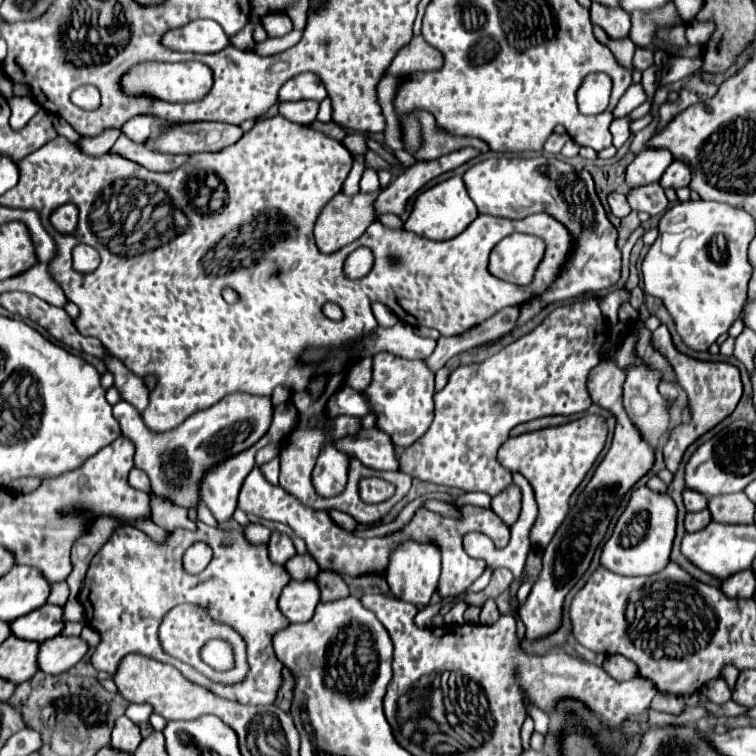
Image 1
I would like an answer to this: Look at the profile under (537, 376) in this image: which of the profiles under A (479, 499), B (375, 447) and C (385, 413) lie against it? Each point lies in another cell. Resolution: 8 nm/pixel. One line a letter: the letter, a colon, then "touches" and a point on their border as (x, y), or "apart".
A: touches (477, 491)
B: touches (398, 462)
C: touches (430, 423)

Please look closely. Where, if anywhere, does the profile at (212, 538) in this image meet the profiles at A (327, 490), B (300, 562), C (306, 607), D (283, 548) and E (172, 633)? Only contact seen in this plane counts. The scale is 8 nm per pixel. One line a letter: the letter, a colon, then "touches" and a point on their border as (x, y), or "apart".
A: apart
B: touches (287, 572)
C: touches (278, 605)
D: touches (271, 560)
E: touches (190, 664)

